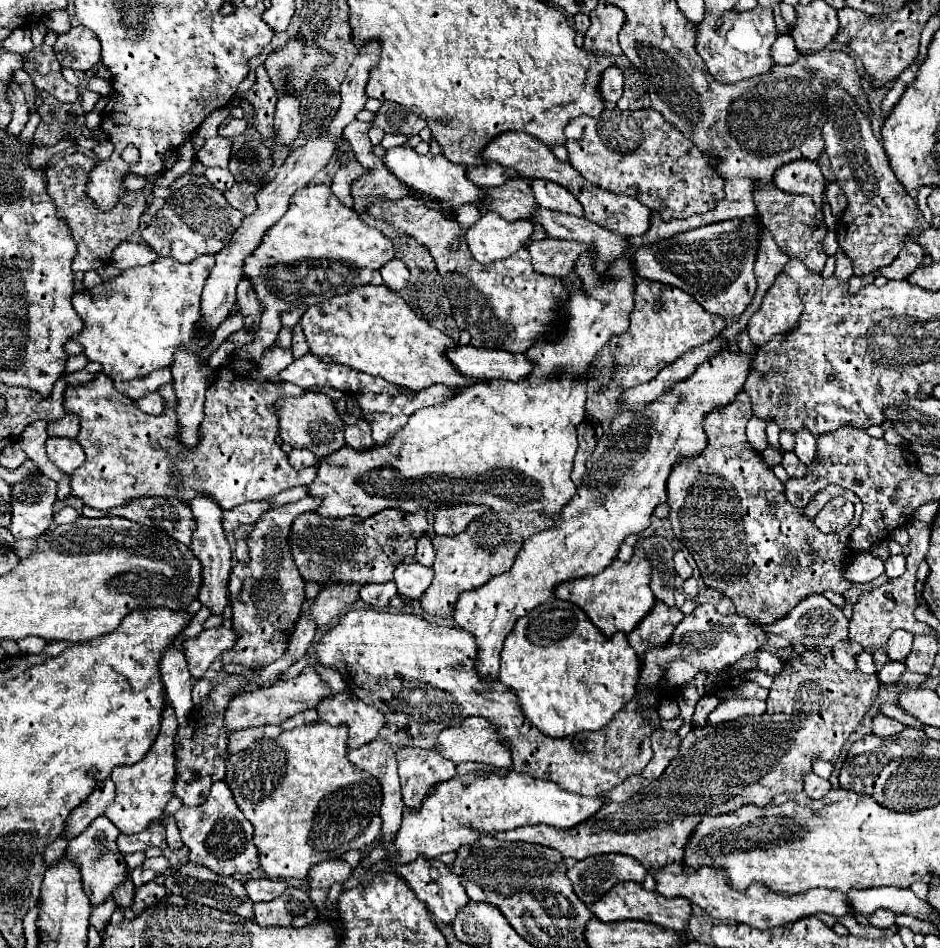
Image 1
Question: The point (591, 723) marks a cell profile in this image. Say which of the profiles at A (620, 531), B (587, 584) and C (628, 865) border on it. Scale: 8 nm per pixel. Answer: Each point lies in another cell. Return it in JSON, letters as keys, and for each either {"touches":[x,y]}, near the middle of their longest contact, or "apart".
{"A":{"touches":[511,630]},"B":{"touches":[589,618]},"C":"apart"}

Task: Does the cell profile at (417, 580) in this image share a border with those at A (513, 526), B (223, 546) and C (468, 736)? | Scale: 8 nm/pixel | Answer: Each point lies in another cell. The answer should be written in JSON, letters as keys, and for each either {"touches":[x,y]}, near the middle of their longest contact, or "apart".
{"A":{"touches":[431,582]},"B":"apart","C":"apart"}

